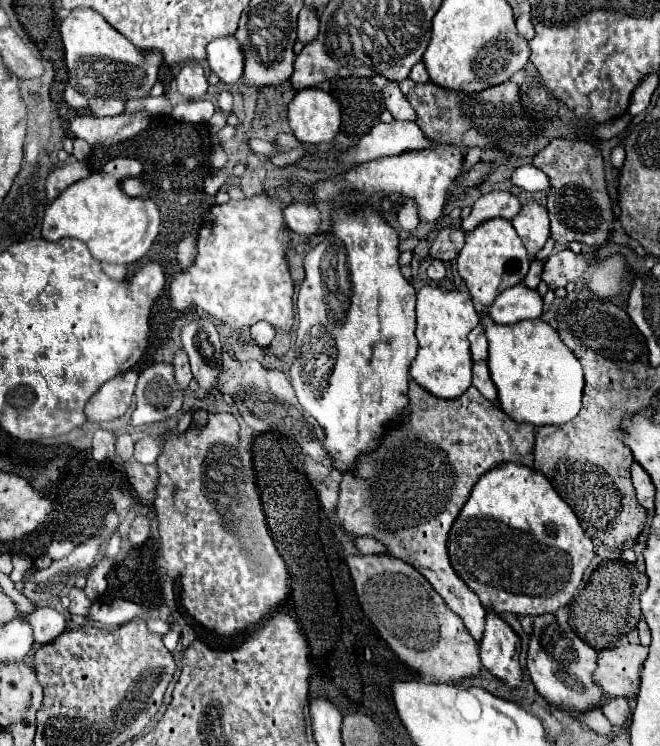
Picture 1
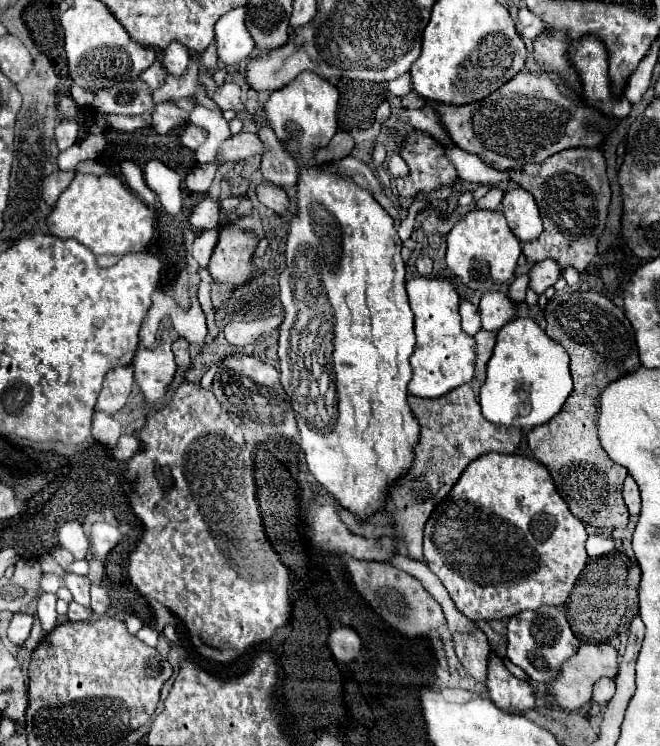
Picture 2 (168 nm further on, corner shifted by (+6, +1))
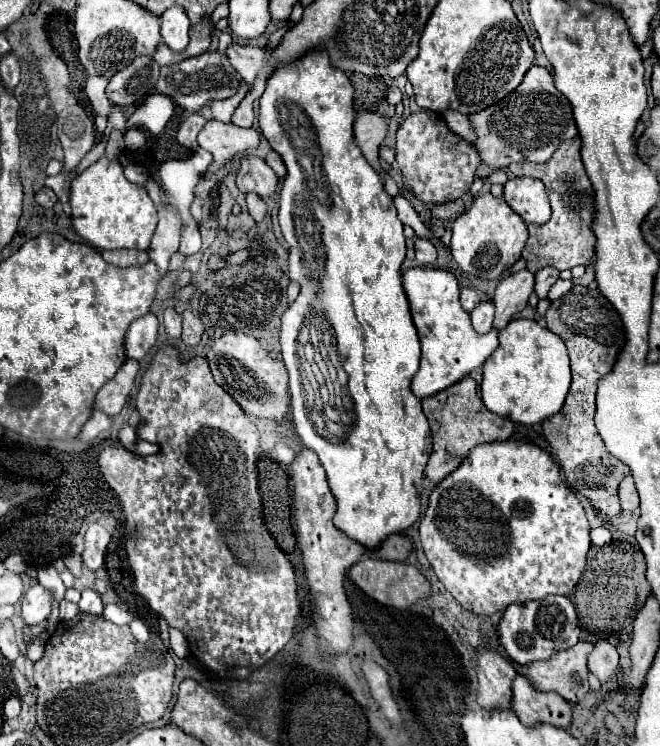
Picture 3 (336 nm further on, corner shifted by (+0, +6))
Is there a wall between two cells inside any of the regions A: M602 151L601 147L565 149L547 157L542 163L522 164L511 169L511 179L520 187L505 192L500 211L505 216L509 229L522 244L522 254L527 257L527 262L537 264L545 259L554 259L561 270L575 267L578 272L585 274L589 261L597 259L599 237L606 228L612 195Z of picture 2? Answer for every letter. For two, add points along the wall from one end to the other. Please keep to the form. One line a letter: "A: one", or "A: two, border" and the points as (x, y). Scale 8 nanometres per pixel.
A: two, border (520, 187), (533, 197), (542, 227), (537, 238), (522, 244)

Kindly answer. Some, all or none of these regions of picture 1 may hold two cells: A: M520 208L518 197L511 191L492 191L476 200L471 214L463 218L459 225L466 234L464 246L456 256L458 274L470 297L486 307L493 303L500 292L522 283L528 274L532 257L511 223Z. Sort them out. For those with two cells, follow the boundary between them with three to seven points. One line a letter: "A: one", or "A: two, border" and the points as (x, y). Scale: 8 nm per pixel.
A: two, border (510, 221), (506, 217), (499, 216), (485, 219), (466, 233)

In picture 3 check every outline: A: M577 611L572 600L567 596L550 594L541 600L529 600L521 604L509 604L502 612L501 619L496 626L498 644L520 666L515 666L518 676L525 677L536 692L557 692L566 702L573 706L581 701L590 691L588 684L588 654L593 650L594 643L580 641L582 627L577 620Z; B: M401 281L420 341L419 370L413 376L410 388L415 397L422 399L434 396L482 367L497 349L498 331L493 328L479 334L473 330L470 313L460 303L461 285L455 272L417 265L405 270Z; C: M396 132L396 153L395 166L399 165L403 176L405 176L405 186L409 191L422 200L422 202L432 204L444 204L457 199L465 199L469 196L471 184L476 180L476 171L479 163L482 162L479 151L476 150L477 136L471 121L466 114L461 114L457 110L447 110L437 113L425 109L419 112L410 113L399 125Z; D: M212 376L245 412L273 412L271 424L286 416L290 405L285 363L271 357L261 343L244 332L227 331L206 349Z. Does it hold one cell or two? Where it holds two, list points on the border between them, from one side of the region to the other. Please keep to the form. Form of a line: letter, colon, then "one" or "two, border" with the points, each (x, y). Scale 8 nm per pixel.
A: two, border (580, 641), (570, 647), (553, 652), (544, 660), (533, 660), (520, 665)
B: one
C: two, border (442, 113), (441, 117), (451, 130), (474, 144)
D: one

